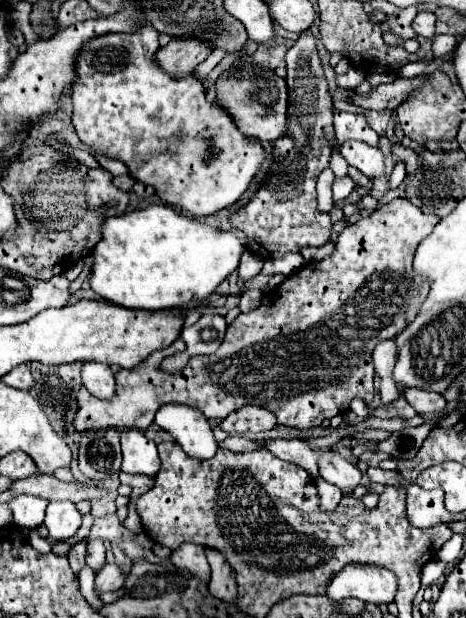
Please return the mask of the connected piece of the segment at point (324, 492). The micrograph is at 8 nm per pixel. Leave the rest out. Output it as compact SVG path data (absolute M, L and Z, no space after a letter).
M321 477L315 483L317 483L317 491L319 491L319 507L321 507L321 511L325 511L325 513L335 511L341 497L343 497L339 493L339 489L335 489L335 485L333 487L327 485L327 481L323 481Z

